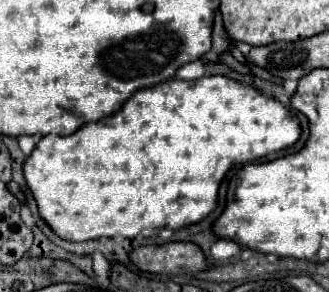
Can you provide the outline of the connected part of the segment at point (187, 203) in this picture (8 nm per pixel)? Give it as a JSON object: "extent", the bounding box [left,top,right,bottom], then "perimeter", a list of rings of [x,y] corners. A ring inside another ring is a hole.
{"extent":[23,76,301,242],"perimeter":[[[227,76],[199,80],[167,80],[137,90],[115,114],[87,122],[75,134],[43,136],[23,164],[27,186],[37,202],[39,216],[63,240],[83,242],[101,236],[153,236],[159,228],[177,230],[203,220],[217,206],[219,182],[229,168],[259,160],[293,146],[301,126],[279,100],[257,92]]]}

